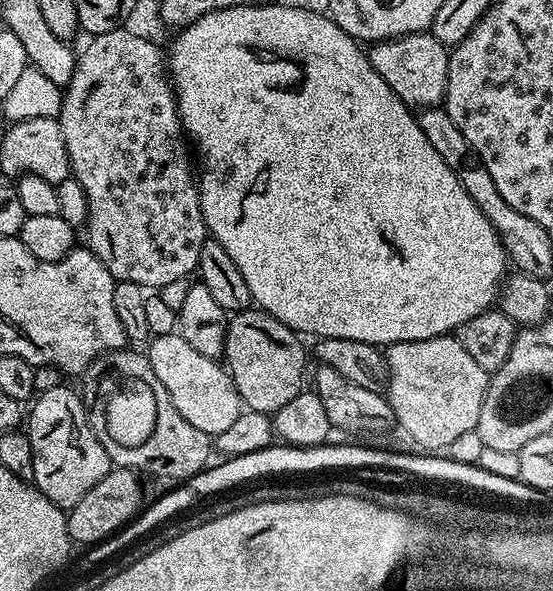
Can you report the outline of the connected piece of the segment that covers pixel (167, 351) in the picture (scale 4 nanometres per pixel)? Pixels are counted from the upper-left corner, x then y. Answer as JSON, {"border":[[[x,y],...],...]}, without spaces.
{"border":[[[176,331],[153,337],[147,345],[147,356],[155,379],[159,379],[167,391],[172,412],[183,415],[191,427],[199,427],[199,431],[215,439],[239,419],[243,412],[241,396],[229,378],[229,370],[218,358],[195,351],[195,347]]]}

